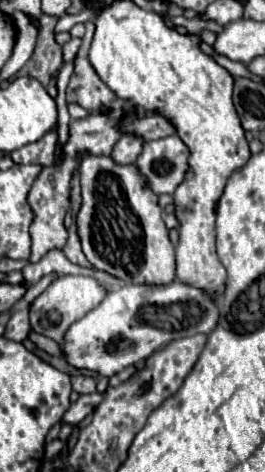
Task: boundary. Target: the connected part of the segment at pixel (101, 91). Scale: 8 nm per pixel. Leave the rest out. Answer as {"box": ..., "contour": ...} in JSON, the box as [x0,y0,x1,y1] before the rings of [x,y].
{"box":[66,19,116,111],"contour":[[[92,19],[85,25],[85,35],[82,38],[80,51],[74,59],[74,73],[66,89],[66,101],[68,103],[78,103],[88,111],[98,111],[100,107],[112,103],[116,99],[114,91],[102,83],[94,67],[90,67],[88,61],[89,48],[95,31],[95,21]]]}

